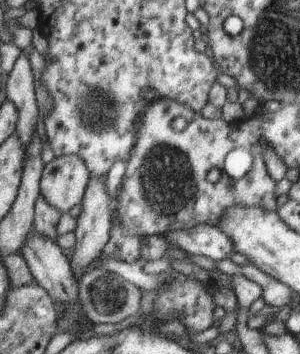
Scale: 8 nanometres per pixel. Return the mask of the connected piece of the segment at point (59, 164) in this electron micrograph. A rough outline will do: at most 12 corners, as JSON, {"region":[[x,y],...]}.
{"region":[[79,156],[42,165],[41,195],[61,213],[82,200],[90,174]]}

